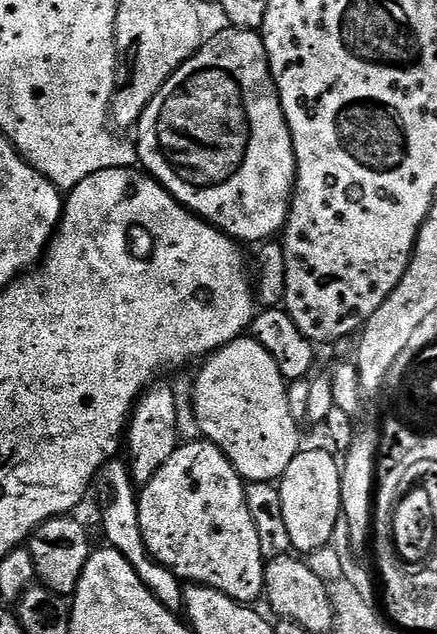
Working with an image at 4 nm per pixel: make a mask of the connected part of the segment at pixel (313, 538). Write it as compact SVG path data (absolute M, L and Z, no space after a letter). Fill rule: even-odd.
M314 448L311 452L299 450L296 458L292 458L292 466L288 466L288 470L280 481L280 500L283 502L288 537L293 547L299 548L297 549L299 553L304 552L302 554L311 554L320 548L327 547L333 541L330 539L333 538L338 524L340 528L343 465L339 457L333 451L330 452L325 452L322 448Z

